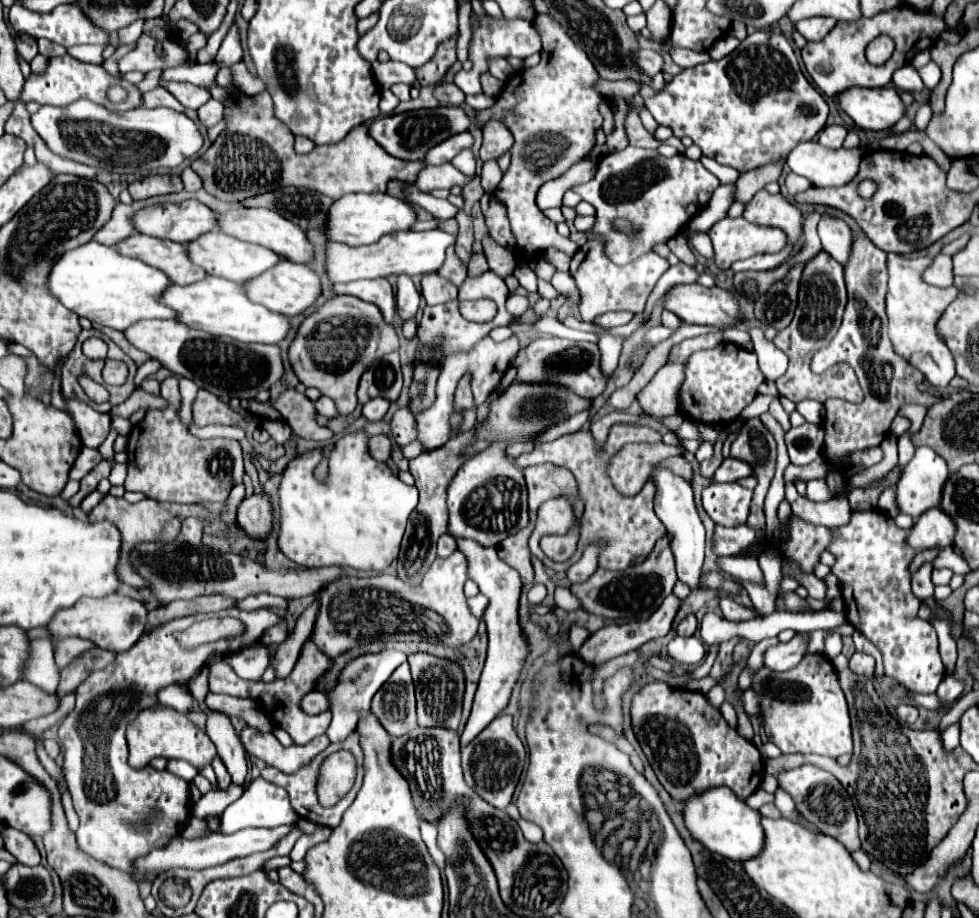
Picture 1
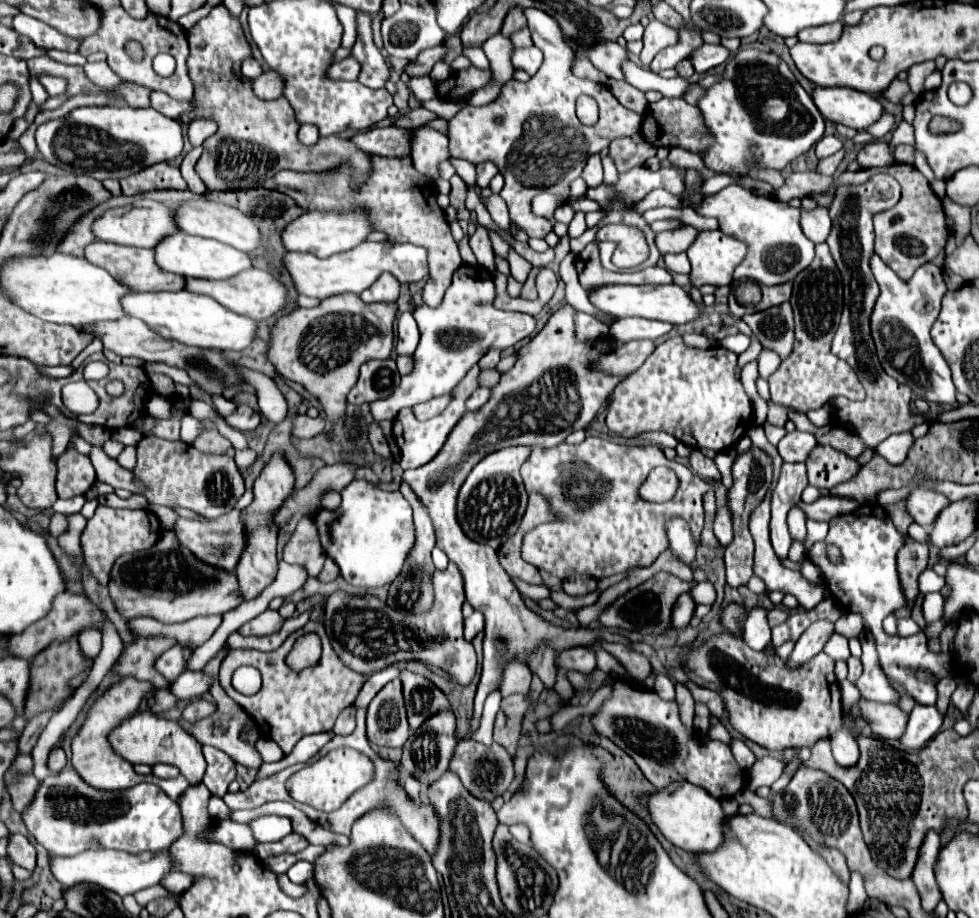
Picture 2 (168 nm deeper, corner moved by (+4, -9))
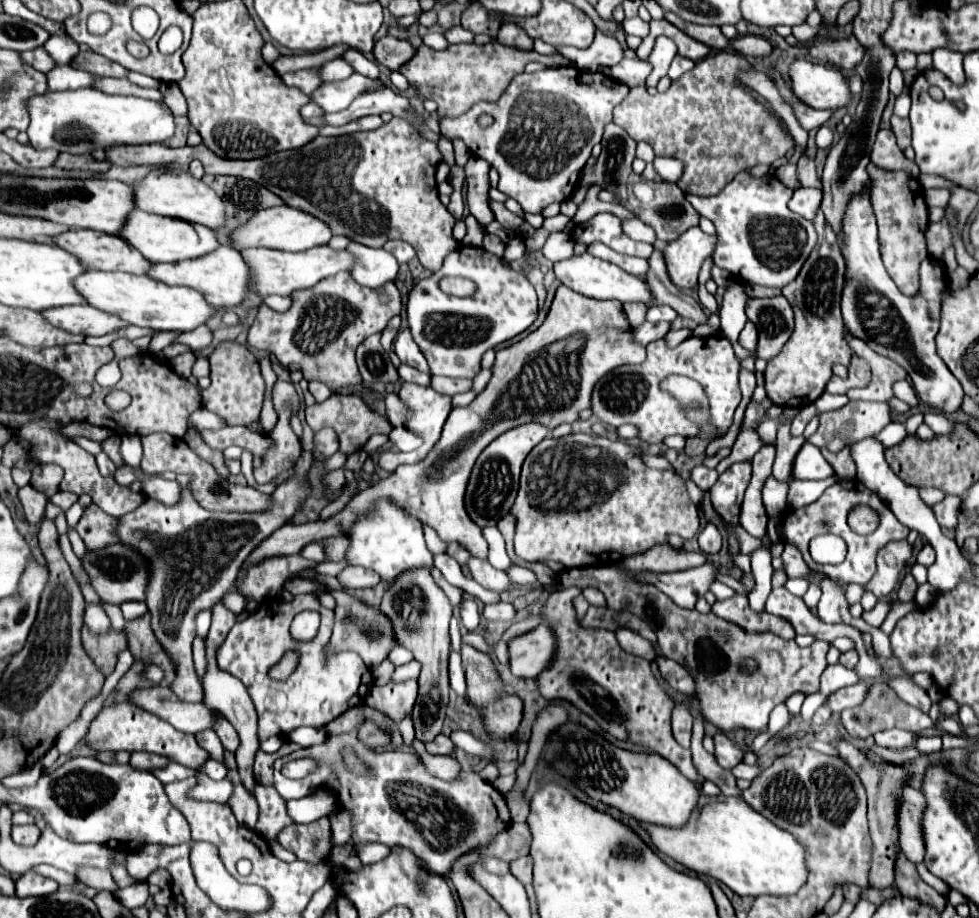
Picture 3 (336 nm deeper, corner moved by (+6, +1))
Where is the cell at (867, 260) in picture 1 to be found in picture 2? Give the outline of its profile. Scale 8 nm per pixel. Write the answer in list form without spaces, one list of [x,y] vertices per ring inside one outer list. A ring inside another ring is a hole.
[[[877,174],[869,182],[861,186],[841,186],[835,192],[835,200],[829,208],[829,216],[833,220],[833,230],[827,238],[827,246],[831,250],[831,256],[841,272],[843,282],[843,314],[839,330],[833,338],[833,354],[841,360],[847,360],[847,364],[855,370],[859,376],[867,396],[863,402],[851,402],[847,398],[843,400],[831,400],[831,408],[835,410],[835,420],[841,428],[845,428],[851,434],[857,434],[867,448],[875,448],[879,442],[883,442],[887,436],[903,432],[913,428],[915,424],[931,420],[927,414],[911,414],[909,402],[911,402],[911,388],[905,384],[899,384],[893,380],[879,364],[873,336],[871,336],[871,314],[875,308],[875,300],[879,296],[877,282],[871,274],[869,260],[873,256],[873,222],[871,216],[879,210],[893,208],[899,202],[901,188],[897,180],[889,174]]]

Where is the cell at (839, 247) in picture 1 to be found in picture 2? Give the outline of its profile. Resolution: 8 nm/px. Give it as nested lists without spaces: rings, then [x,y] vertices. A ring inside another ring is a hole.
[[[817,206],[813,212],[801,212],[801,228],[803,234],[819,244],[819,242],[827,242],[829,230],[831,230],[831,218],[829,218],[829,210]]]

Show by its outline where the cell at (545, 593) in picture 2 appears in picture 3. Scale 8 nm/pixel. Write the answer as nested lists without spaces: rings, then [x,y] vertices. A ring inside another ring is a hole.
[[[487,526],[487,528],[481,530],[481,534],[483,534],[483,538],[489,544],[489,556],[487,556],[487,560],[491,562],[491,566],[495,566],[497,570],[505,570],[507,566],[511,566],[511,560],[509,560],[507,552],[505,552],[503,536],[497,532],[497,528]]]

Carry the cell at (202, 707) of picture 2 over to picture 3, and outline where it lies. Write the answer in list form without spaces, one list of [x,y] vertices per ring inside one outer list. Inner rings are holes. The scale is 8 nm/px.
[[[303,452],[295,464],[295,476],[291,480],[287,480],[285,484],[281,484],[275,494],[273,494],[273,506],[265,512],[259,514],[249,514],[249,512],[209,512],[203,506],[199,506],[199,502],[195,502],[195,498],[191,496],[191,492],[185,488],[183,490],[183,498],[177,506],[163,506],[161,502],[155,500],[147,500],[145,504],[141,504],[137,510],[133,510],[131,514],[125,514],[117,520],[117,528],[115,528],[115,536],[119,538],[121,544],[127,544],[135,550],[141,550],[143,554],[147,554],[147,564],[149,564],[149,584],[147,584],[147,608],[151,614],[151,628],[153,634],[157,636],[159,644],[165,648],[167,656],[171,658],[171,662],[175,664],[175,672],[177,678],[173,680],[173,684],[169,686],[173,690],[173,694],[179,700],[185,702],[201,702],[203,700],[203,688],[199,684],[199,678],[195,674],[193,668],[193,658],[191,658],[191,646],[193,646],[193,638],[195,638],[195,616],[201,610],[213,608],[213,604],[219,602],[219,598],[223,594],[227,594],[231,590],[231,586],[235,586],[235,578],[239,574],[241,564],[245,562],[245,558],[251,554],[251,550],[257,548],[257,544],[267,538],[269,534],[273,534],[277,528],[281,528],[287,518],[291,518],[291,514],[297,512],[299,502],[307,500],[309,496],[309,486],[303,484],[303,474],[308,472],[311,466],[311,454]]]

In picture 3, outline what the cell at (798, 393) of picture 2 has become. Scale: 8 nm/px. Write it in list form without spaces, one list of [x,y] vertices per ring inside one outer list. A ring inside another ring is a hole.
[[[817,210],[813,224],[819,234],[817,246],[803,264],[799,276],[783,288],[783,296],[789,300],[795,312],[795,330],[785,342],[783,350],[771,358],[765,368],[767,398],[783,408],[803,408],[813,404],[823,394],[829,378],[833,376],[831,366],[835,362],[847,366],[851,360],[851,348],[843,338],[843,318],[839,310],[845,260],[839,250],[837,234],[831,230],[831,226],[827,226],[821,210]]]

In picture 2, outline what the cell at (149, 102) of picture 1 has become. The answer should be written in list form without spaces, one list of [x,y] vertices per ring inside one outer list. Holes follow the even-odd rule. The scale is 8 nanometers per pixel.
[[[125,84],[123,88],[119,88],[119,94],[125,96],[125,102],[131,108],[149,108],[149,96],[151,96],[149,88],[137,84]]]

